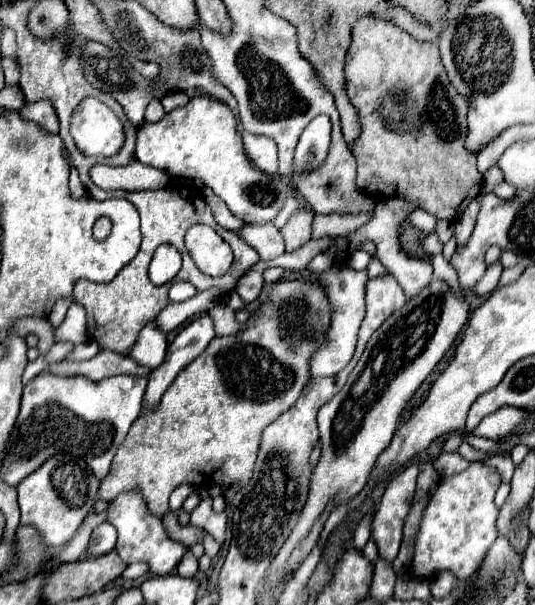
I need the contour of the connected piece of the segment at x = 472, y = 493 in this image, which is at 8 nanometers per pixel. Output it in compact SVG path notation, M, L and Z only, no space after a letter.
M470 462L470 466L464 472L440 480L436 494L430 498L428 508L424 510L422 526L416 536L416 548L414 548L414 560L412 560L412 574L414 576L430 578L436 572L450 570L450 572L454 572L456 578L464 580L478 570L488 548L492 546L492 542L498 536L498 532L496 532L498 506L494 504L494 494L498 490L498 486L500 486L500 476L498 476L496 468L486 466L482 462Z

